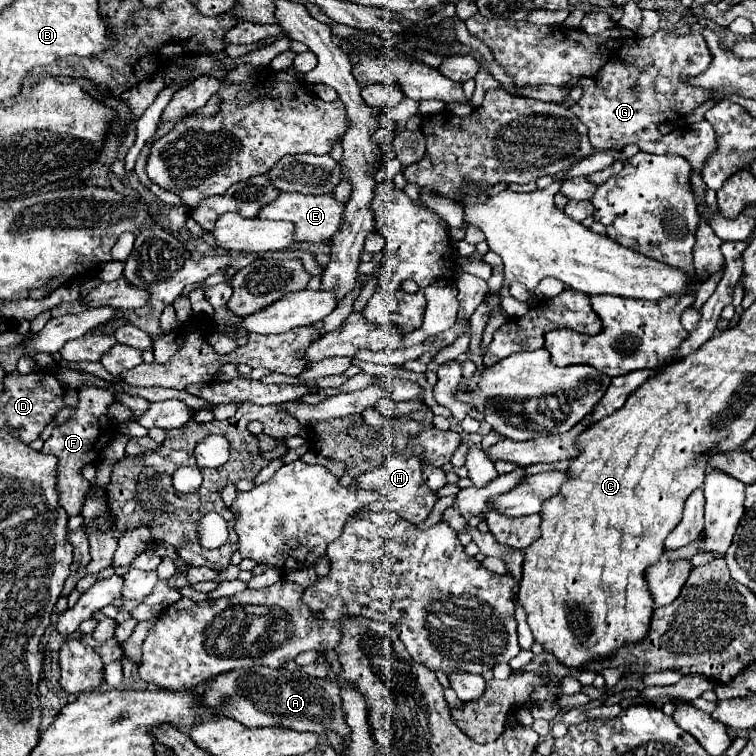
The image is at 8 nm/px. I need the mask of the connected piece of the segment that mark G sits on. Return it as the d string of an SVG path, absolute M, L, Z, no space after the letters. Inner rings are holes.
M479 13L469 17L465 25L473 37L481 39L491 49L493 57L517 83L581 87L583 97L571 107L571 111L589 127L589 141L595 149L619 151L621 147L635 143L645 153L683 155L693 169L701 171L705 163L703 159L707 159L717 147L713 129L707 121L673 129L667 135L661 135L657 129L657 123L675 121L677 115L685 117L713 94L713 91L687 85L687 79L705 71L711 61L699 25L693 25L691 35L675 35L661 29L647 39L629 37L605 43L595 43L585 31L565 25L535 27L513 19L485 19ZM585 69L589 69L589 73Z

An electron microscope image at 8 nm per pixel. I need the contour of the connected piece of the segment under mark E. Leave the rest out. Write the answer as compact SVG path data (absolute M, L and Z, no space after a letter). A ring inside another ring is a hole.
M281 193L275 201L261 209L259 219L271 221L291 221L295 225L295 241L323 243L331 239L337 229L341 229L345 205L335 201L333 195L299 195L299 193Z

